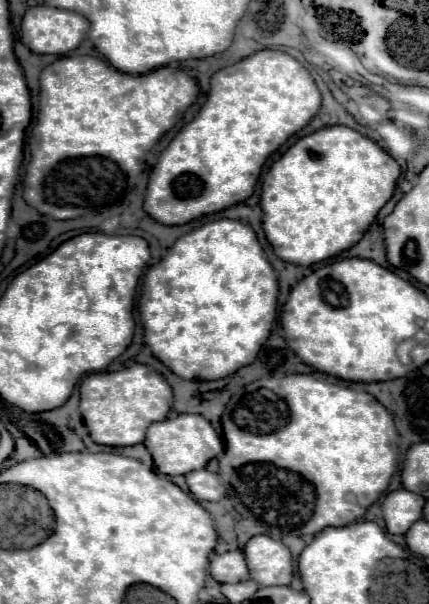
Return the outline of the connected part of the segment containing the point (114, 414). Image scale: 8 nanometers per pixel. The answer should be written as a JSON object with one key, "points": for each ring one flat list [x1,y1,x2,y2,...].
{"points":[[131,364,117,372,97,372,83,378,79,412,89,430,89,436,97,444,105,446,135,446,145,440,145,430,151,422,165,420,173,392,167,380,145,364]]}

